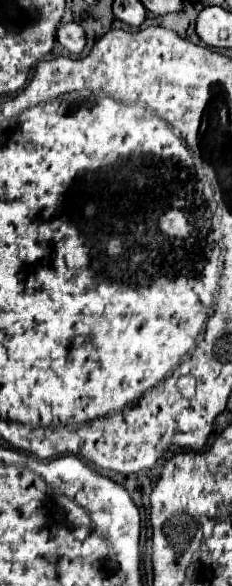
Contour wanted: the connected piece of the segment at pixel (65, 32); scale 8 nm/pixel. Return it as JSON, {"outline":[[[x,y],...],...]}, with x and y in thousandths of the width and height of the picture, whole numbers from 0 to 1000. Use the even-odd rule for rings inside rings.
{"outline":[[[284,39],[241,53],[241,67],[259,70],[267,80],[284,80],[302,90],[353,90],[371,77],[371,60],[362,49],[336,39]]]}

